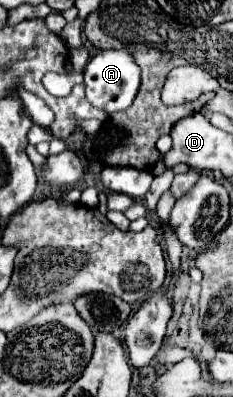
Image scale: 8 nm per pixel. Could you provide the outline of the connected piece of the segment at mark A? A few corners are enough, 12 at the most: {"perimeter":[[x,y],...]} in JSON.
{"perimeter":[[123,51],[85,67],[87,101],[105,113],[129,109],[139,67]]}

